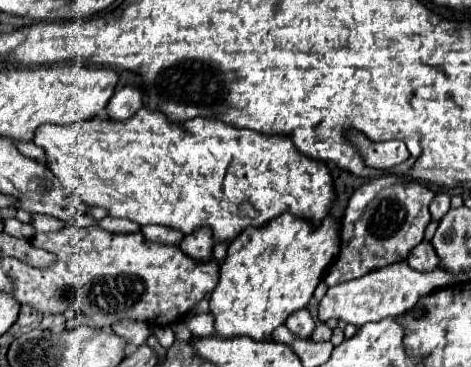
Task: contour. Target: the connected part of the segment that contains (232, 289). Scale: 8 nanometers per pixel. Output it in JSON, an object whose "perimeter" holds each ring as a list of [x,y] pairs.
{"perimeter":[[[280,215],[264,227],[248,227],[230,245],[226,259],[220,267],[220,281],[210,297],[210,313],[214,315],[216,335],[232,337],[246,335],[254,341],[264,341],[270,333],[286,323],[286,317],[298,309],[304,309],[312,299],[316,285],[324,279],[328,265],[332,265],[340,251],[340,223],[326,215],[318,225],[294,215]]]}

